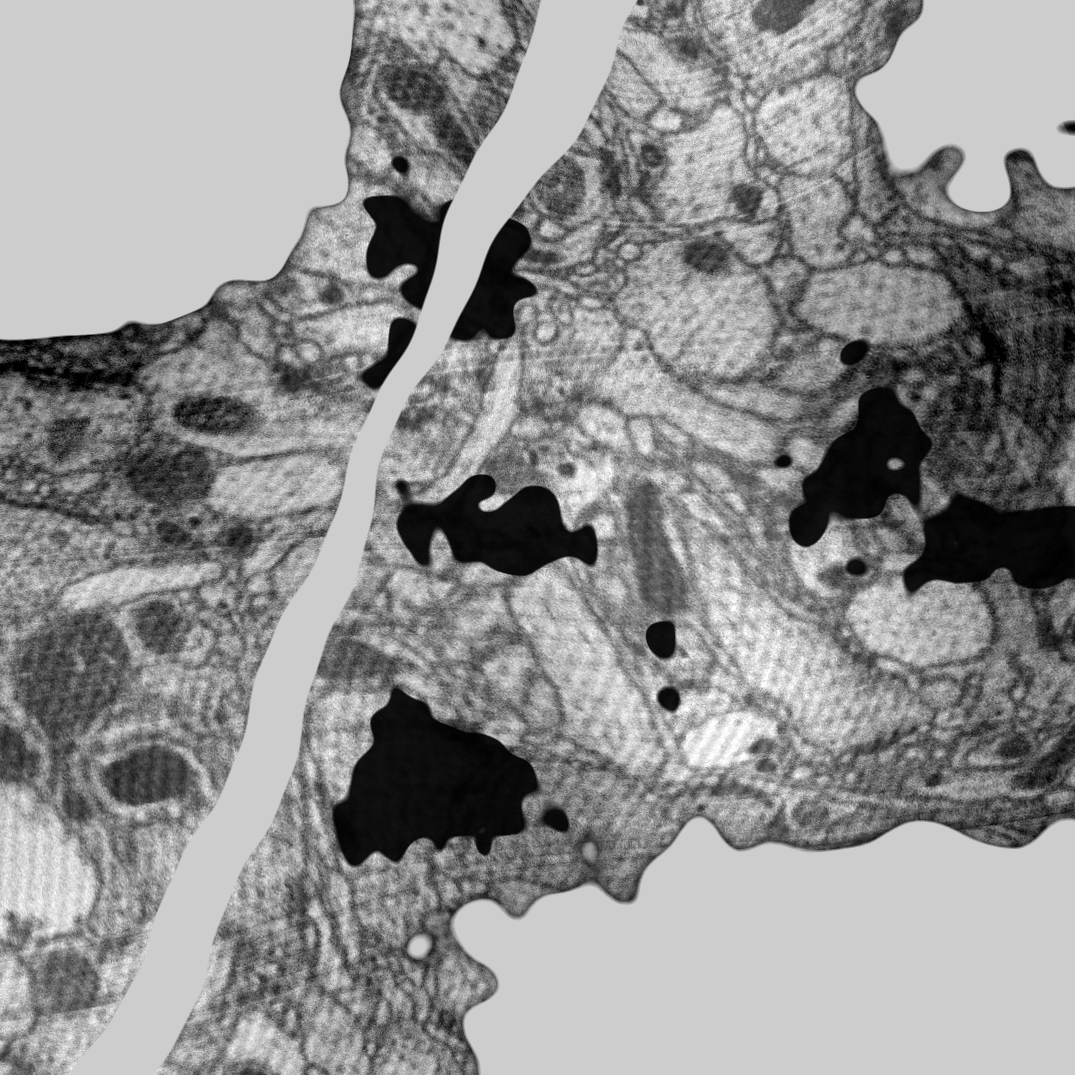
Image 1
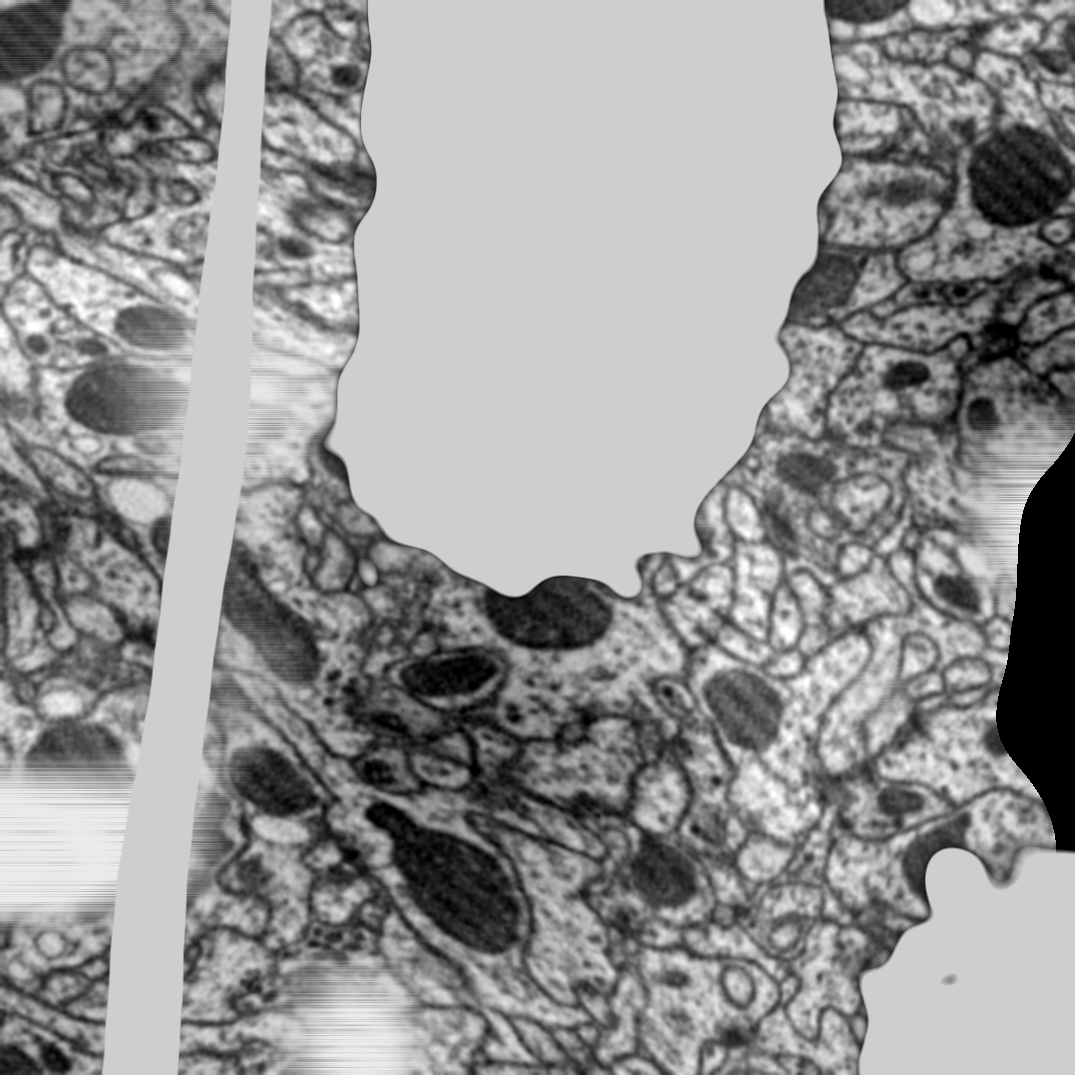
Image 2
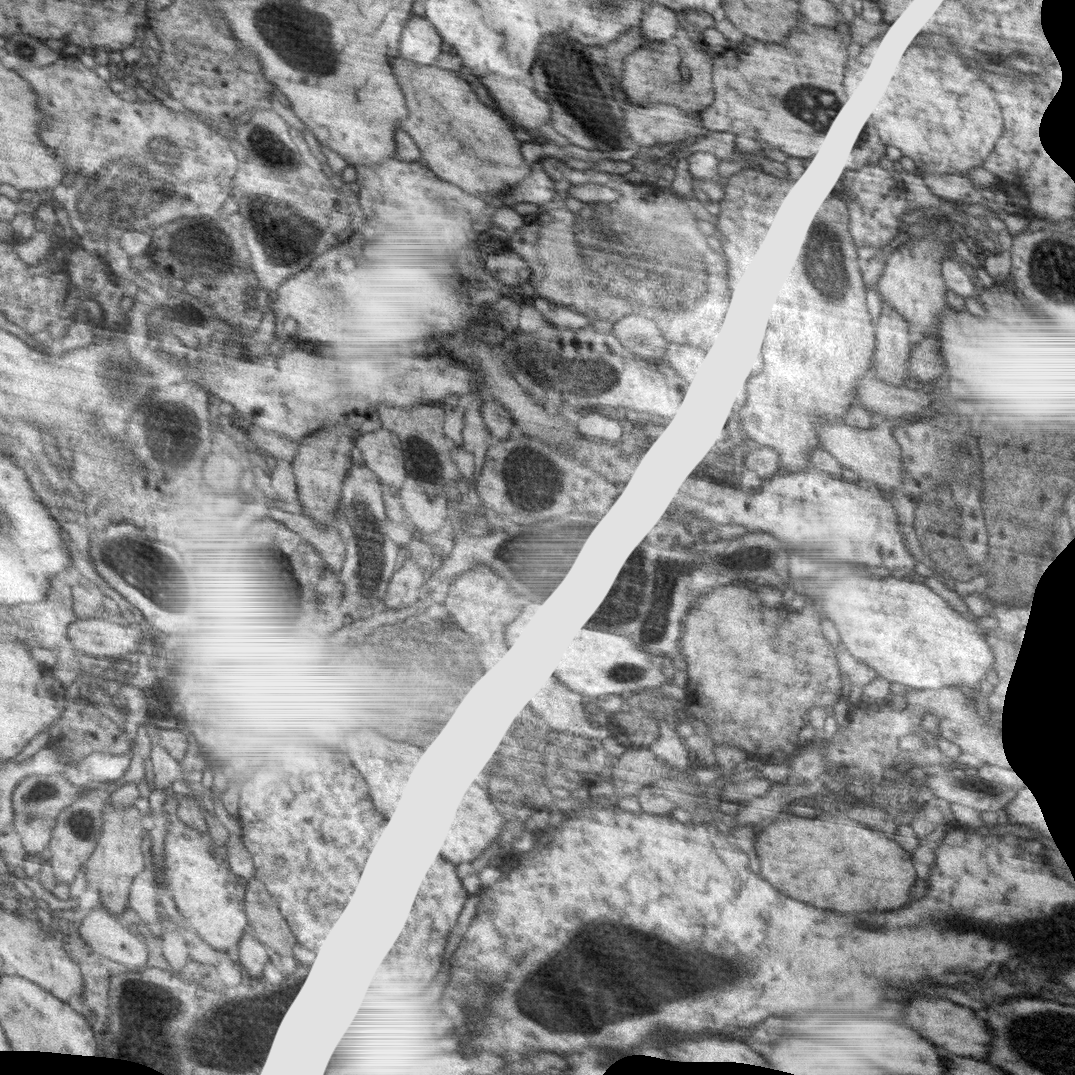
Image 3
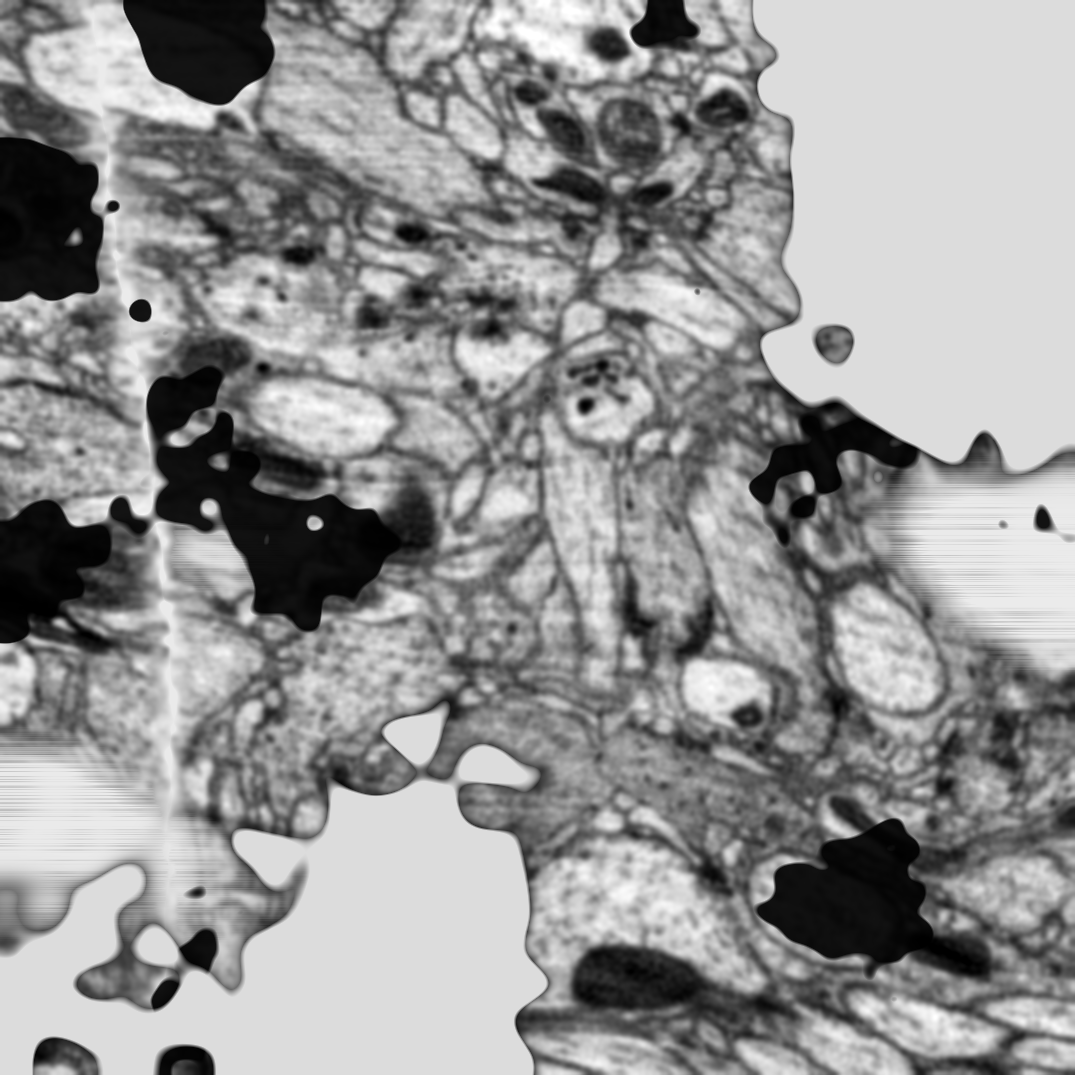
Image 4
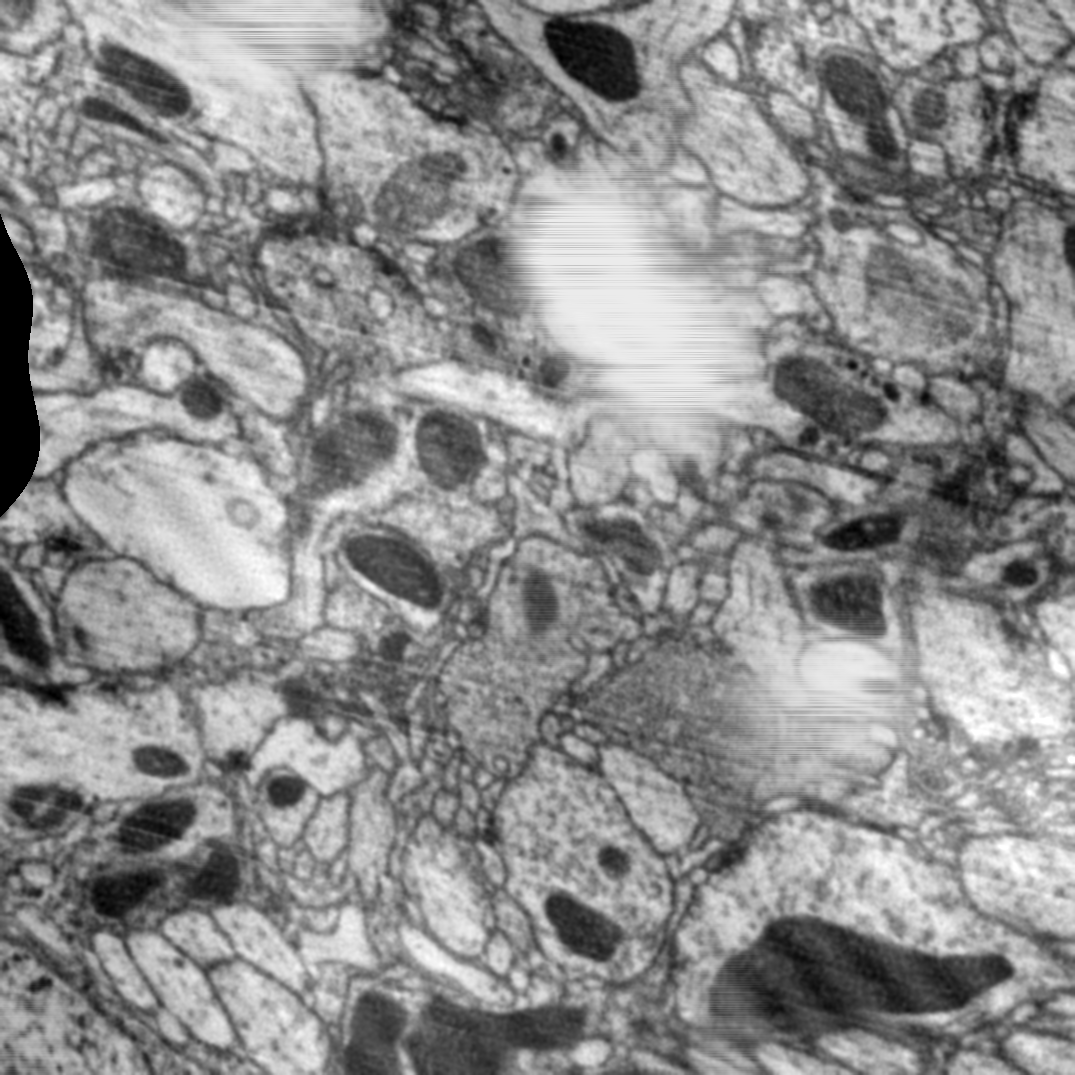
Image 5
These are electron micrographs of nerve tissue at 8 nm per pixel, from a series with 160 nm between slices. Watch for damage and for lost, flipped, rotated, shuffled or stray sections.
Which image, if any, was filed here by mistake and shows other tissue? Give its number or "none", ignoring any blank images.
2

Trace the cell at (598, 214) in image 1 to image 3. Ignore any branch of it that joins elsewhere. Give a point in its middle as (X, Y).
(677, 73)

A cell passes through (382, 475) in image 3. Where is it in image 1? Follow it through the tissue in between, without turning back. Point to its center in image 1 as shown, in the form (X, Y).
(409, 583)

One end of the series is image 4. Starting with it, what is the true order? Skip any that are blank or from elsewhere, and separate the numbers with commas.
4, 1, 5, 3

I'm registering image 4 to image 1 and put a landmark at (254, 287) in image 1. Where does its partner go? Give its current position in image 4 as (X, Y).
(346, 209)

